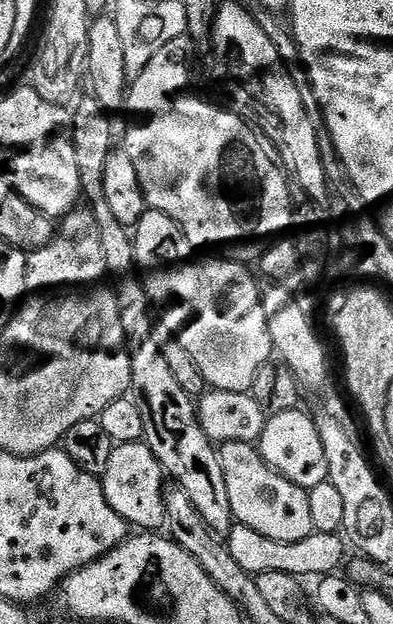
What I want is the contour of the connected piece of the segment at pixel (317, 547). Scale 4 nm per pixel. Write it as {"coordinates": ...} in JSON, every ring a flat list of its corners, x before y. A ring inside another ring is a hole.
{"coordinates":[[236,523,225,537,229,555,233,555,233,563,241,567,241,571,252,575,268,573,269,571,285,571,300,579,318,579,335,575,344,568,348,556,348,546,339,533,317,533,312,531,308,537,297,543,281,543,277,539,269,539,261,535,261,531,253,531,253,527,245,527],[347,553,347,554,346,554],[343,556,344,561,343,561]]}

